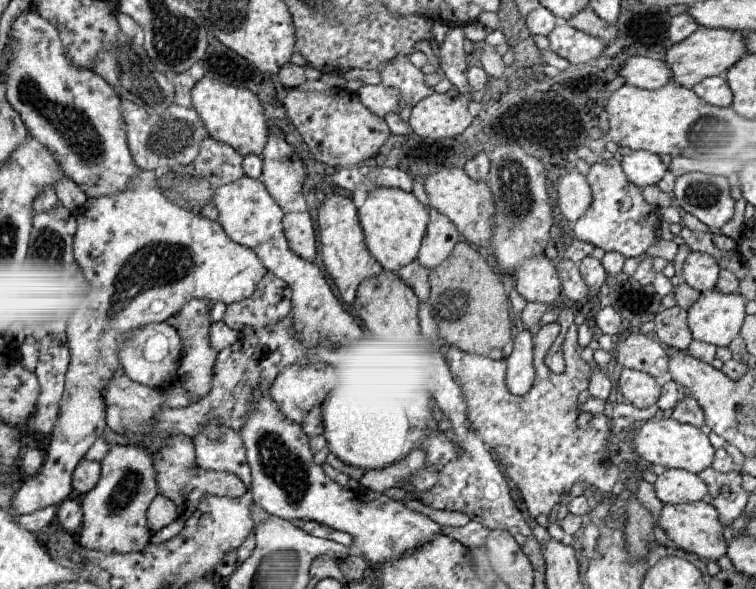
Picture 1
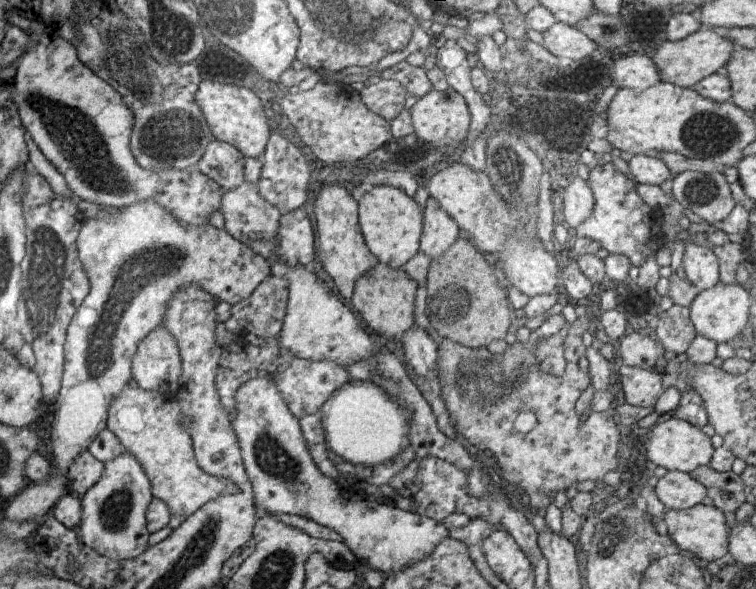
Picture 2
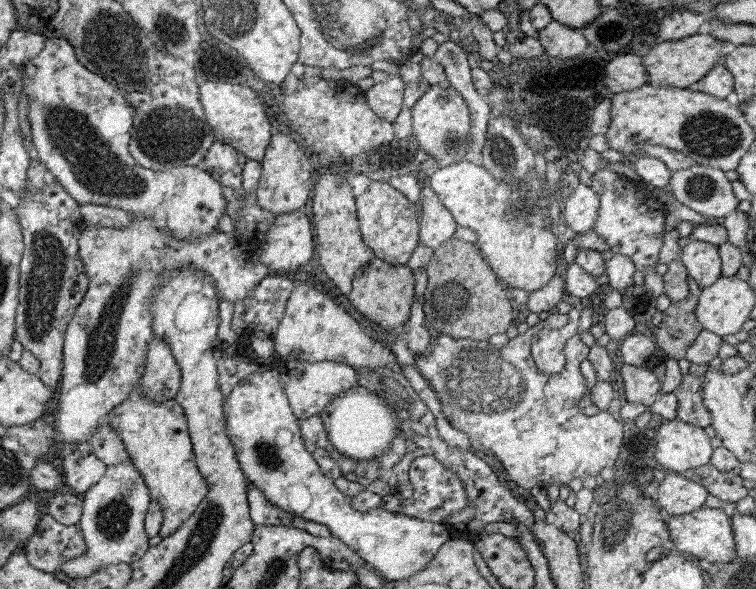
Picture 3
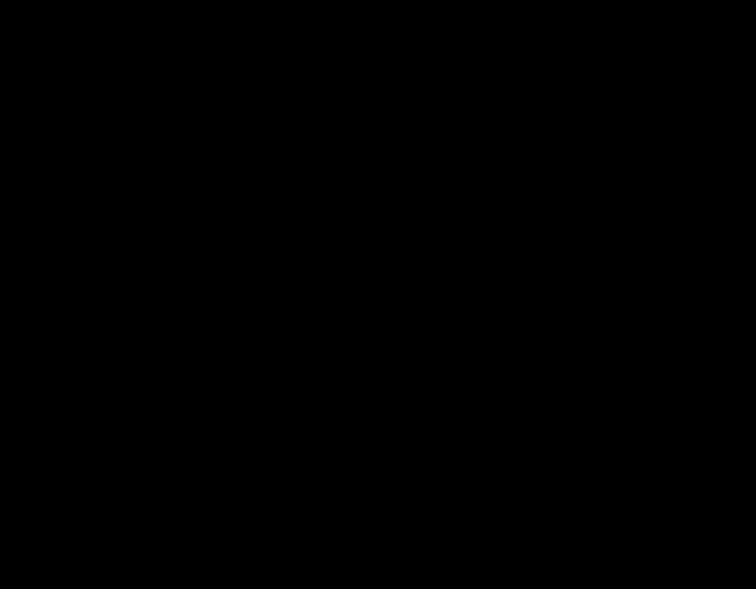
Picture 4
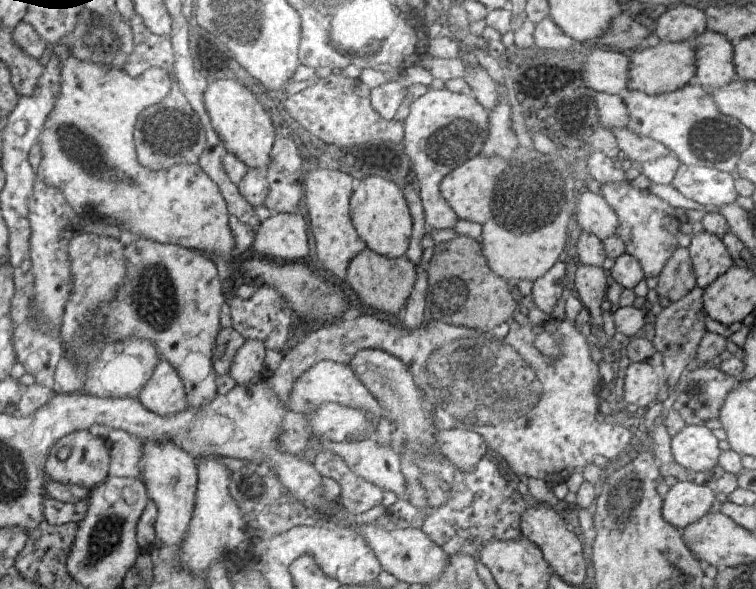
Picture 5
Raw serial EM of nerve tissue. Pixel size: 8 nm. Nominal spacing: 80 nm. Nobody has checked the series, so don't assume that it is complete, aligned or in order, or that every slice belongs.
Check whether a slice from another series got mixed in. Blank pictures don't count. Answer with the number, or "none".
none

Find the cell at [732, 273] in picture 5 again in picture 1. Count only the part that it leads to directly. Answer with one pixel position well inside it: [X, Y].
[717, 319]

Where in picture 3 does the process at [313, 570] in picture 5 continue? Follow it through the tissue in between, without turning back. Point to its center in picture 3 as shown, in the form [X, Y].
[317, 576]

